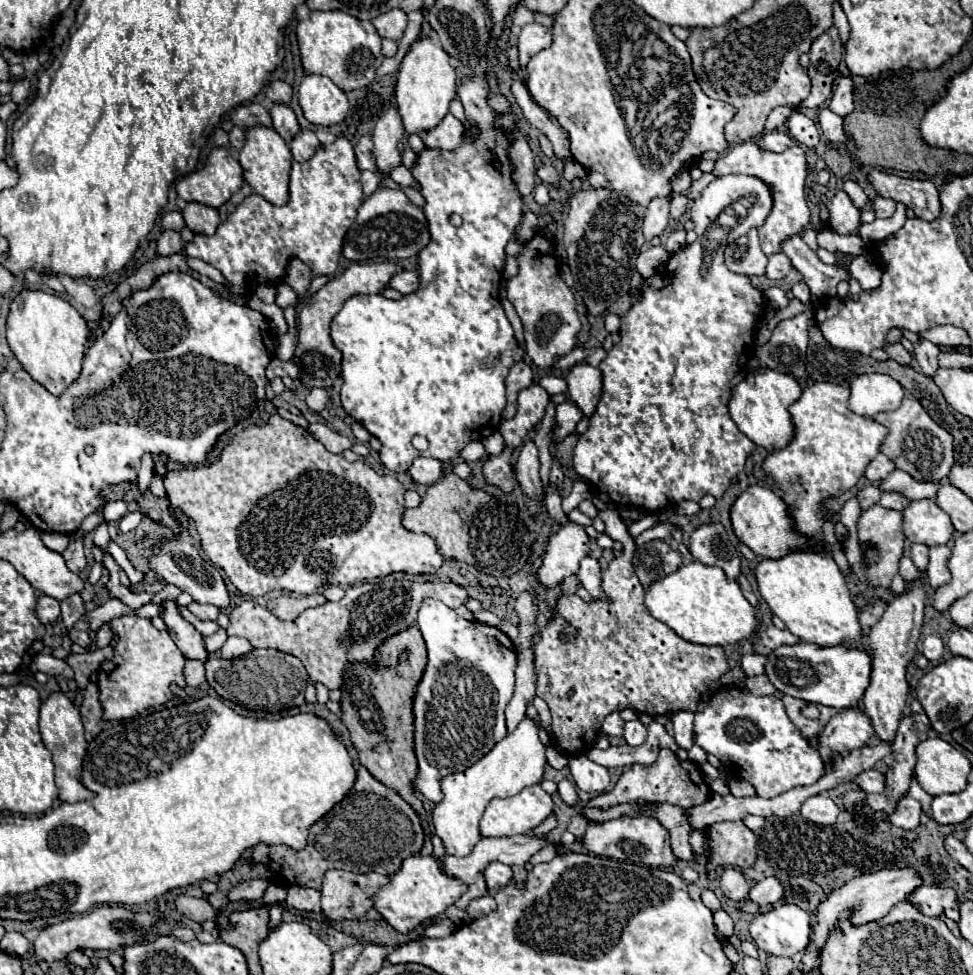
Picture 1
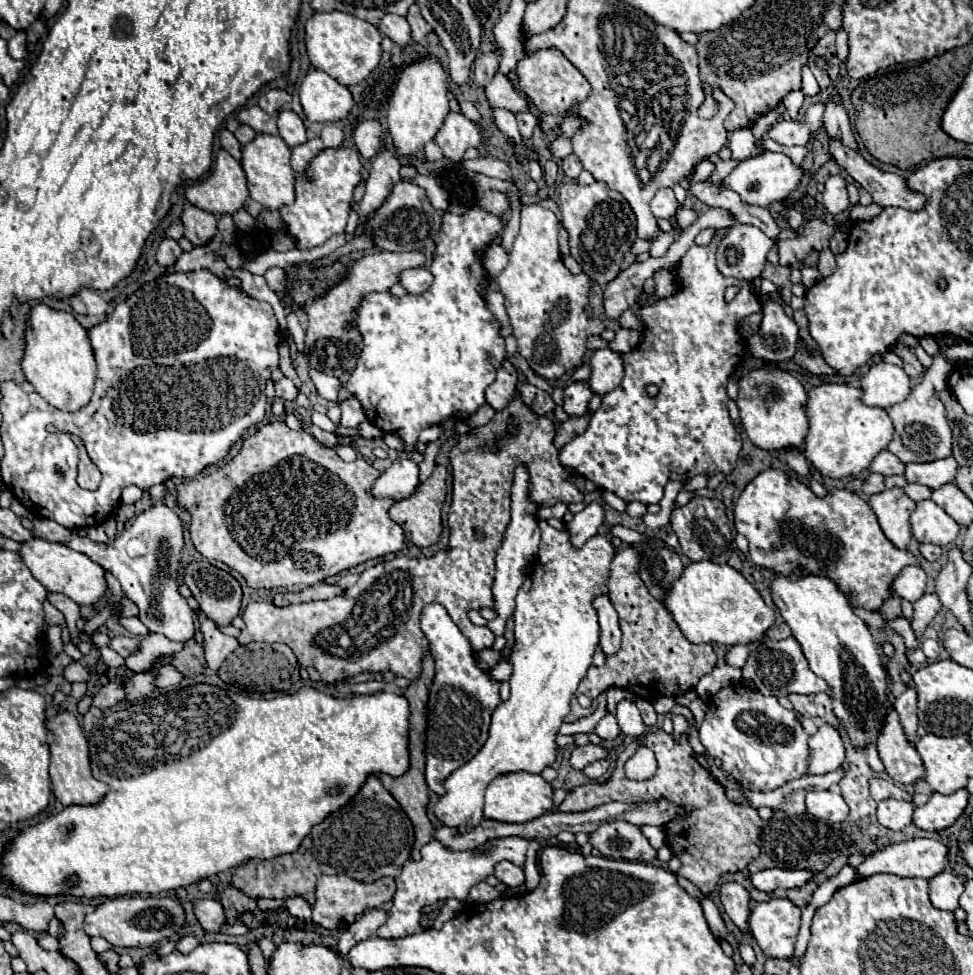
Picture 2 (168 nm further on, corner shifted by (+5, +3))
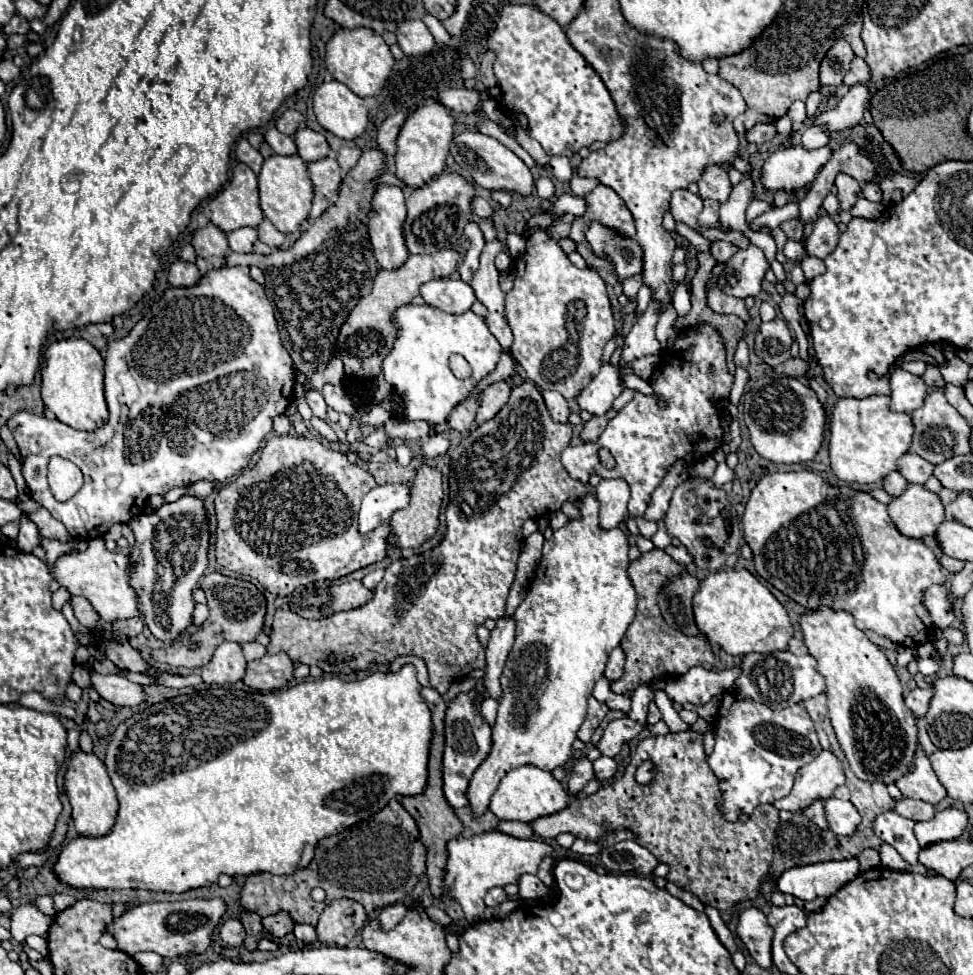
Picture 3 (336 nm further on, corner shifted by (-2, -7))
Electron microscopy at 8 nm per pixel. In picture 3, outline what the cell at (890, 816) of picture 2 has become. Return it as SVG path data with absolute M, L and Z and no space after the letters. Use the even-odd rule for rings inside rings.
M889 810L889 812L883 812L875 818L873 832L883 842L891 844L901 854L901 858L905 862L917 864L917 856L919 856L921 846L919 846L915 834L913 834L913 826L915 826L913 820L903 818L897 812Z

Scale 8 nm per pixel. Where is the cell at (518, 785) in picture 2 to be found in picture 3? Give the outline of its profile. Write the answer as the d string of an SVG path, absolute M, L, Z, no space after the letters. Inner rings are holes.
M525 764L525 766L519 766L515 770L507 772L501 778L499 788L493 794L489 808L499 820L533 822L535 818L549 816L549 814L555 814L555 812L567 808L567 804L569 804L569 796L565 792L563 784L559 780L555 780L551 772L541 770L541 768L533 766L533 764Z

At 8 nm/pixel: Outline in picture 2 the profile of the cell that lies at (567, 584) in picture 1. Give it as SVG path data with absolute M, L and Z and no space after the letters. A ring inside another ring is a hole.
M540 524L542 528L542 542L536 556L536 562L518 590L516 596L516 610L514 610L514 636L516 644L508 656L508 662L514 666L514 674L510 678L510 698L502 702L494 714L490 724L490 734L486 744L480 752L452 772L444 780L446 794L434 806L434 816L444 824L452 826L454 830L468 830L468 826L476 826L482 822L482 806L484 806L484 790L486 786L504 774L510 772L528 772L540 774L546 766L556 760L556 732L562 724L562 718L570 712L570 700L586 676L588 666L592 664L592 656L598 644L600 626L596 610L592 608L592 598L596 594L604 594L610 562L614 558L614 546L604 536L592 536L580 550L572 548L566 530L554 530L548 524Z

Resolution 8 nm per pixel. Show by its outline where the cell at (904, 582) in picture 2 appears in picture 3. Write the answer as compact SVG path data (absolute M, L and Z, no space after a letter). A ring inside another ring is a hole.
M931 586L925 592L925 606L929 608L935 626L941 628L941 630L955 622L953 604L949 602L947 596L949 596L949 590L945 586Z

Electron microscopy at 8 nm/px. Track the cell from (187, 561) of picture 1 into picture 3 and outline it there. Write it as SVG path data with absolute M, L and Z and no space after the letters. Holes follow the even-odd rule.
M209 572L209 574L203 576L201 588L207 594L207 606L211 610L209 618L203 622L201 630L197 630L193 634L193 638L175 640L177 648L173 648L173 644L171 644L165 650L153 650L151 656L153 656L155 662L167 663L171 668L185 666L189 670L199 670L211 660L215 648L221 642L227 642L227 640L233 640L233 642L239 642L239 644L253 642L257 638L257 634L261 632L263 622L265 622L267 600L255 584L245 582L245 580L237 580L237 578L231 578L231 576L223 576L219 572Z

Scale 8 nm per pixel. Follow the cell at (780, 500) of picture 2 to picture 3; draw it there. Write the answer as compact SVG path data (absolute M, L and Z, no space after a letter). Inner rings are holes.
M799 470L799 472L775 472L775 474L767 474L763 476L757 486L751 490L749 502L745 506L745 512L741 516L741 524L743 524L743 538L745 542L751 546L753 550L753 562L755 562L755 570L761 578L765 578L769 584L773 584L777 590L781 590L783 594L787 594L791 600L795 600L797 604L805 606L807 610L817 610L821 606L827 606L831 610L845 610L849 614L853 614L855 618L855 626L859 630L873 630L879 636L885 636L889 640L893 640L895 644L901 644L905 648L917 648L923 642L933 640L937 628L931 620L929 610L923 604L923 594L931 584L945 584L945 574L941 572L941 564L937 560L937 556L933 554L933 550L923 542L923 540L911 540L907 536L903 536L897 528L895 522L891 520L887 506L881 504L879 500L875 500L869 492L859 492L853 490L849 486L831 486L827 480L823 480L817 472L813 470Z

